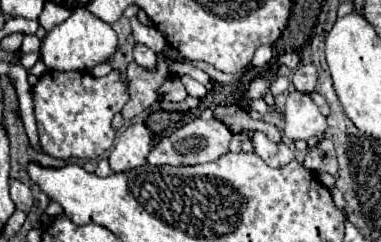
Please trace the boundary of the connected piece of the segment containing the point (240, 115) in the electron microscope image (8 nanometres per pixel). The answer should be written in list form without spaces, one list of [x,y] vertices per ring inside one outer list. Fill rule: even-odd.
[[[216,106],[214,108],[214,118],[222,120],[232,132],[248,132],[248,130],[258,130],[264,132],[270,140],[280,142],[280,132],[276,130],[276,126],[264,122],[264,120],[254,120],[252,116],[248,116],[246,110],[242,110],[240,106]]]

